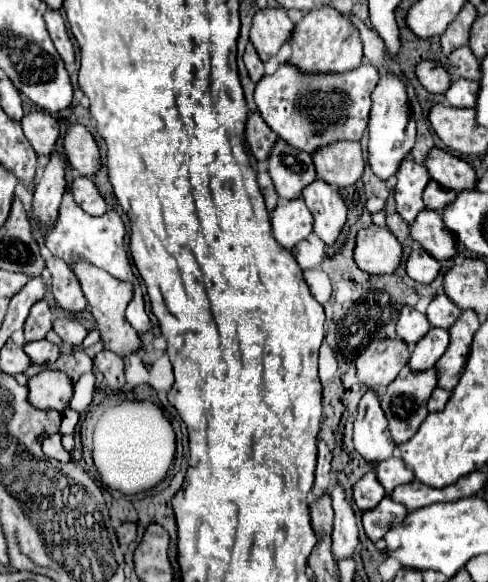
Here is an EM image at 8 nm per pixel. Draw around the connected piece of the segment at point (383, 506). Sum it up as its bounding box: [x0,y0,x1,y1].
[362,498,406,542]

